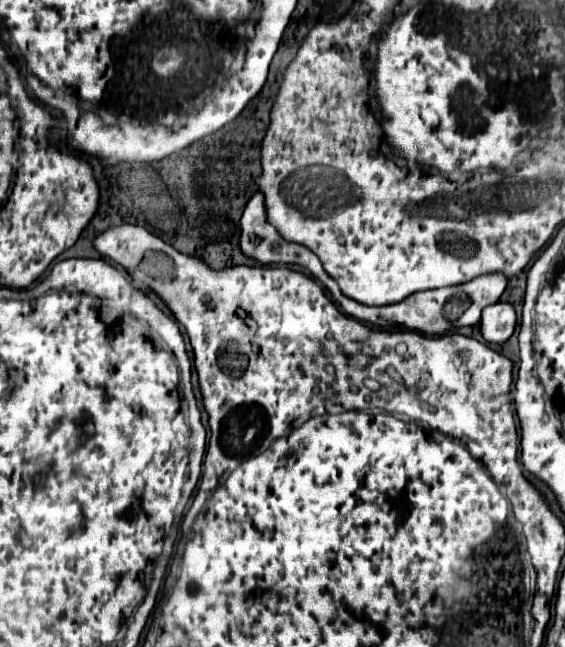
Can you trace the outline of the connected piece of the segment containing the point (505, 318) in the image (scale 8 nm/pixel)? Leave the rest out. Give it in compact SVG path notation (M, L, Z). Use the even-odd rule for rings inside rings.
M497 302L483 310L481 334L487 342L503 344L511 338L517 324L515 308L509 302Z

